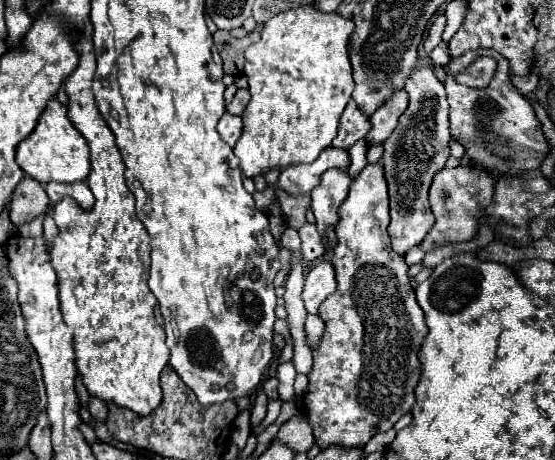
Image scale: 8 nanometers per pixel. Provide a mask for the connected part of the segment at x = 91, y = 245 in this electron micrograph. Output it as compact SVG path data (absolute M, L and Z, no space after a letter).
M83 35L77 41L77 49L81 61L67 77L65 91L69 95L69 119L87 139L91 149L91 173L87 185L95 195L95 205L91 211L83 211L75 201L63 197L63 201L55 205L57 209L53 207L59 235L49 243L51 261L59 277L63 319L75 331L77 375L81 375L89 395L145 417L163 401L159 375L169 363L165 331L157 325L153 315L155 297L147 289L151 245L143 223L135 217L135 199L125 185L123 161L115 137L95 109L91 91L95 55L91 39Z

